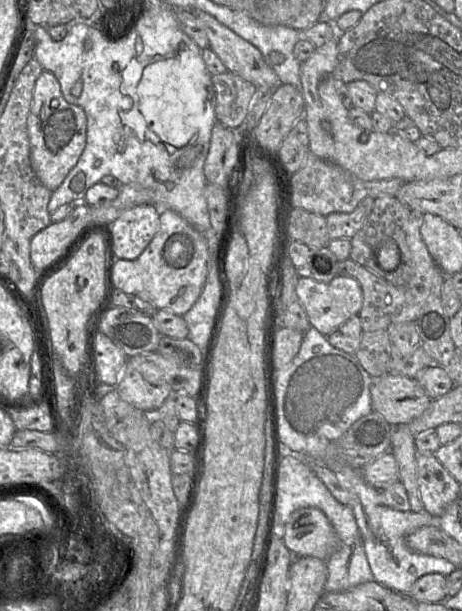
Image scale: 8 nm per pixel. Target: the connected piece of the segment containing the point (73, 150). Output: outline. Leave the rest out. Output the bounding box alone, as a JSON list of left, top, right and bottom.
[27,70,87,190]

